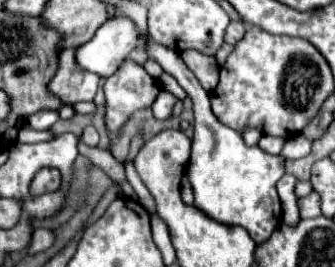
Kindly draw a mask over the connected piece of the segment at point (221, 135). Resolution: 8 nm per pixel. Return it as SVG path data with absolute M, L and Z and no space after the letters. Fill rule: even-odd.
M150 39L142 47L154 61L162 65L166 73L180 83L180 87L192 99L194 139L192 157L188 163L188 181L194 191L194 207L222 225L244 227L256 245L264 243L282 221L282 205L278 201L276 181L284 175L284 159L280 155L262 151L260 147L244 145L240 133L234 133L234 129L218 123L212 109L206 105L206 91L178 53L162 45L154 45Z

